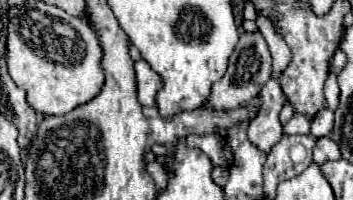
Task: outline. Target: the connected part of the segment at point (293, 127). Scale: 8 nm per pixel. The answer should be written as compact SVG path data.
M294 114L284 126L284 134L310 134L310 118L304 114Z

